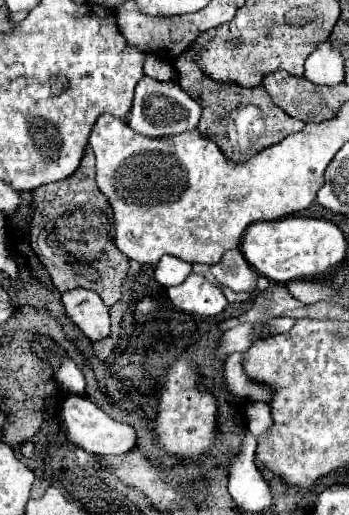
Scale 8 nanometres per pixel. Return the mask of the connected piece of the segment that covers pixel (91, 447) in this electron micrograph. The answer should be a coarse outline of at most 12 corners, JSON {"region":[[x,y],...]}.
{"region":[[84,396],[62,406],[66,438],[90,454],[126,454],[136,430]]}

